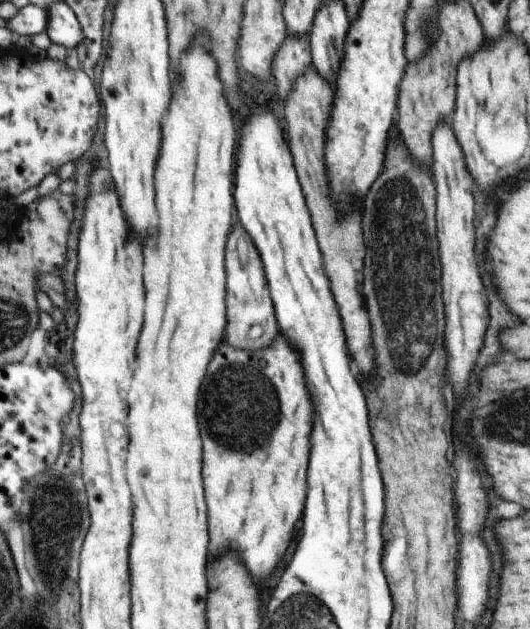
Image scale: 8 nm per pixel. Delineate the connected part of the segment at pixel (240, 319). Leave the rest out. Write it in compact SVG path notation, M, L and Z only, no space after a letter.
M237 222L227 238L227 340L231 346L248 351L265 348L277 336L277 320L269 296L263 264L247 230Z

